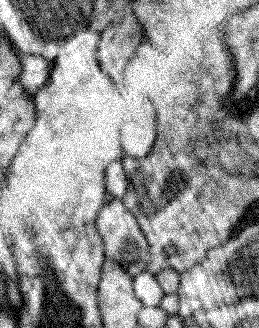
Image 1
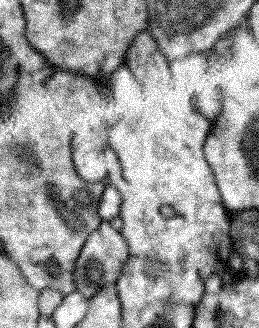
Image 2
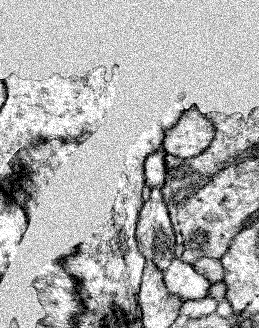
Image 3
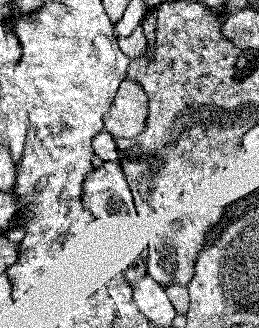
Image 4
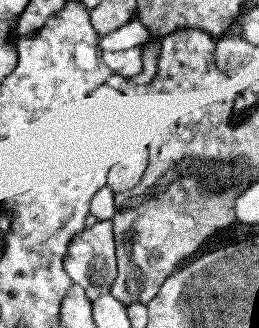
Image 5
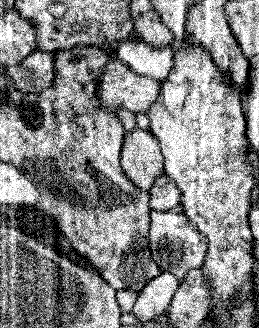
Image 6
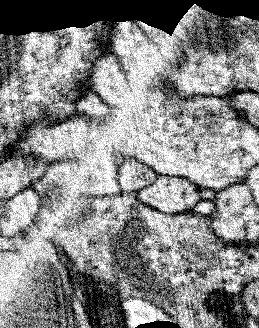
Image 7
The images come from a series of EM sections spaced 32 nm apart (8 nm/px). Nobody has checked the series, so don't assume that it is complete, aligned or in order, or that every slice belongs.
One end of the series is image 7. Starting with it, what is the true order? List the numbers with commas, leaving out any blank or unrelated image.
7, 6, 5, 4, 3, 2, 1

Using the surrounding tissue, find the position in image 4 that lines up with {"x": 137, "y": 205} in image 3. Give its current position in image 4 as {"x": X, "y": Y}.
{"x": 84, "y": 171}

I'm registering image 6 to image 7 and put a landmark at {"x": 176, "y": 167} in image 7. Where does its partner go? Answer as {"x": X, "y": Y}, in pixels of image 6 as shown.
{"x": 171, "y": 153}

